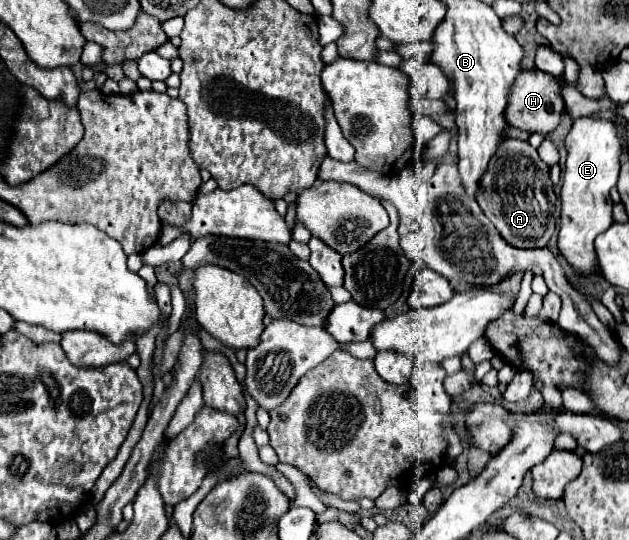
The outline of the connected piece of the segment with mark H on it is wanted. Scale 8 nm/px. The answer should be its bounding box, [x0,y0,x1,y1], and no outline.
[506,69,566,135]

